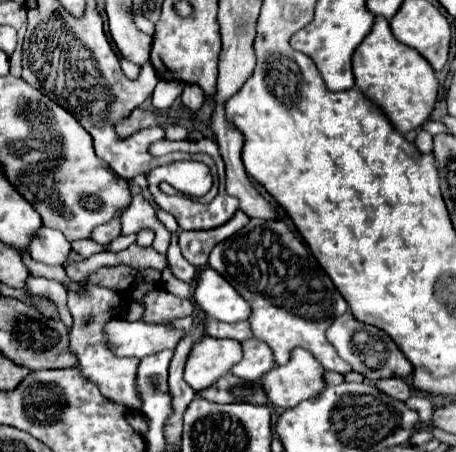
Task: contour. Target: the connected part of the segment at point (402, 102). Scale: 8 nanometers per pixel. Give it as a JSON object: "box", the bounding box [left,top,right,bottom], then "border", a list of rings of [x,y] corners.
{"box":[352,16,438,134],"border":[[[376,16],[370,36],[362,40],[362,44],[356,48],[352,56],[352,68],[360,92],[366,98],[370,98],[384,112],[384,116],[388,116],[390,124],[400,134],[420,128],[426,122],[436,104],[438,80],[434,76],[434,70],[418,50],[400,44],[392,36],[386,18]]]}

